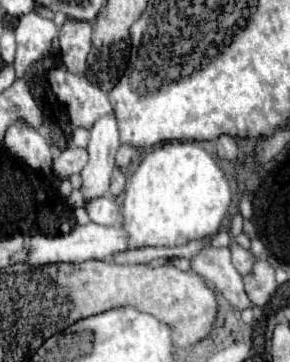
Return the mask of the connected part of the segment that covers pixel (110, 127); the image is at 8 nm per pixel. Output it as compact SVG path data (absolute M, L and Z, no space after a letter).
M114 115L100 117L92 127L92 137L88 143L90 161L82 171L82 195L86 203L100 195L108 195L110 175L114 171L114 155L120 147L118 123Z

